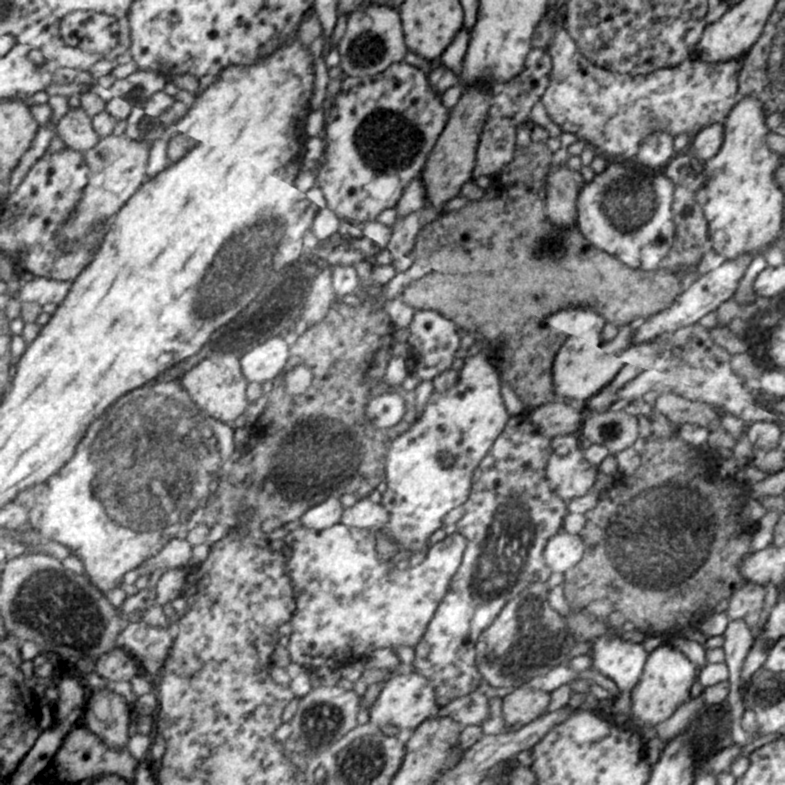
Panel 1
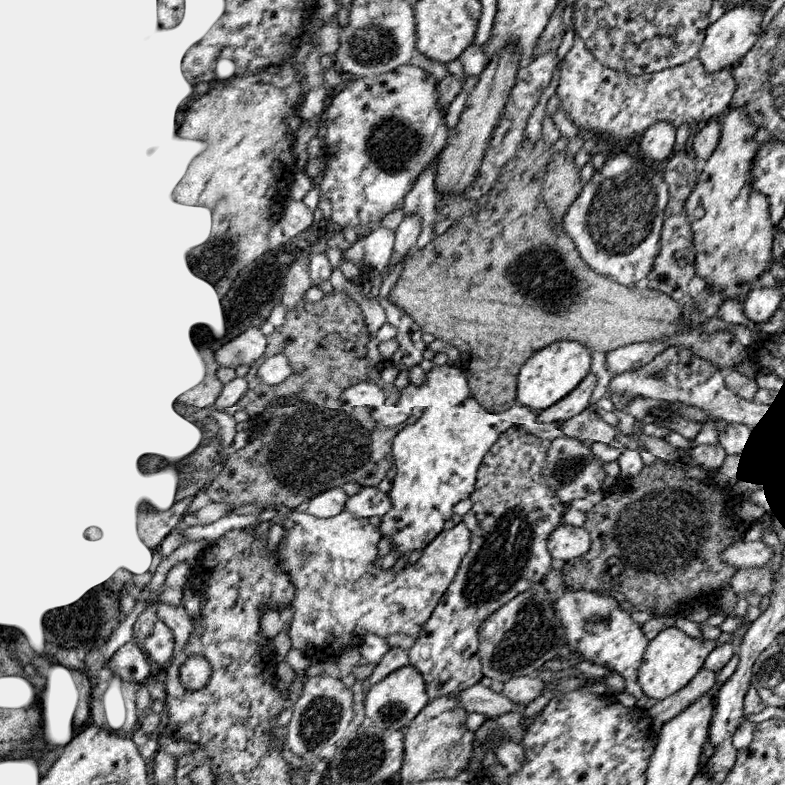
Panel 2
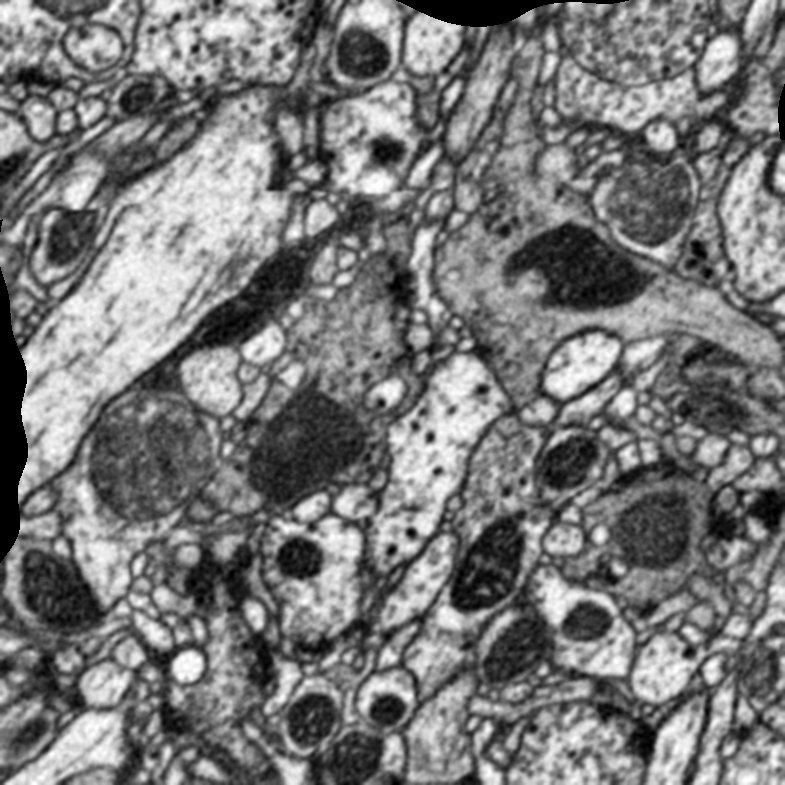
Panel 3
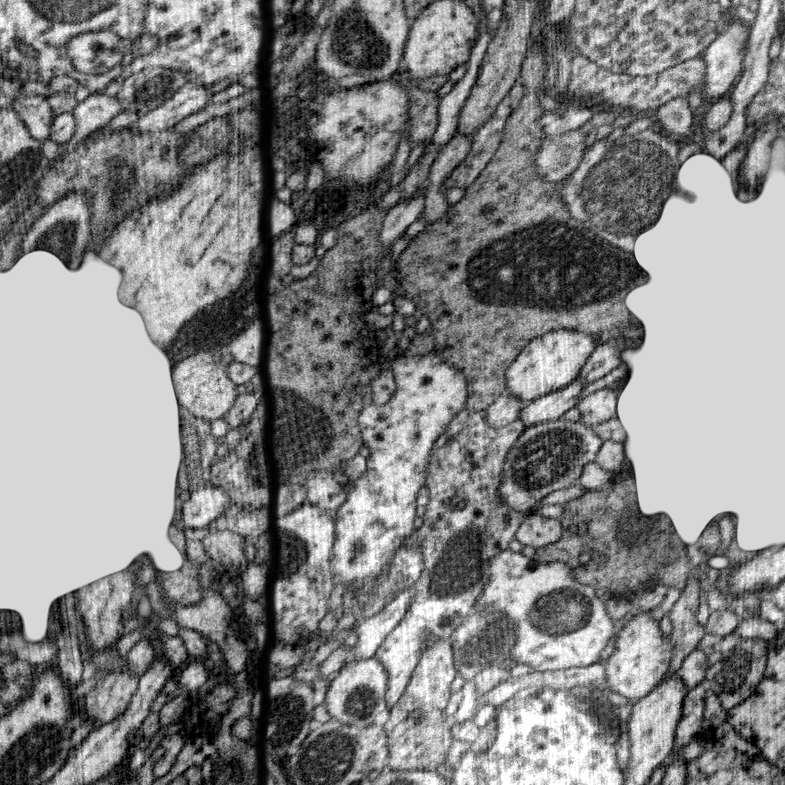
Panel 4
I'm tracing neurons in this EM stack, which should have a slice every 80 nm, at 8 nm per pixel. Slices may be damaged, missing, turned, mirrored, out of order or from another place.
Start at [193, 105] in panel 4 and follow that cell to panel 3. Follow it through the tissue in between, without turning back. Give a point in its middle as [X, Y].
[66, 233]

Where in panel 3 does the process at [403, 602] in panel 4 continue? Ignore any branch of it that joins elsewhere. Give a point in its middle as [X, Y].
[391, 654]

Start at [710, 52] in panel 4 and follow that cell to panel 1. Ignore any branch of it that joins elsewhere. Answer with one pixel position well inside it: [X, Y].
[728, 39]

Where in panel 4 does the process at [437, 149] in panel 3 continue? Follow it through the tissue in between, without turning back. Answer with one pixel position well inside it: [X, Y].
[450, 106]

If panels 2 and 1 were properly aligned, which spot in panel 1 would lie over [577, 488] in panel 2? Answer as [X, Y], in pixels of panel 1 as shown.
[575, 491]

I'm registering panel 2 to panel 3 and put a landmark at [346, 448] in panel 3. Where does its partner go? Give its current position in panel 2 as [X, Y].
[356, 449]

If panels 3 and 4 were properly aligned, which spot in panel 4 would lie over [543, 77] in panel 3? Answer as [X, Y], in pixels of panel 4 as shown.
[552, 75]

